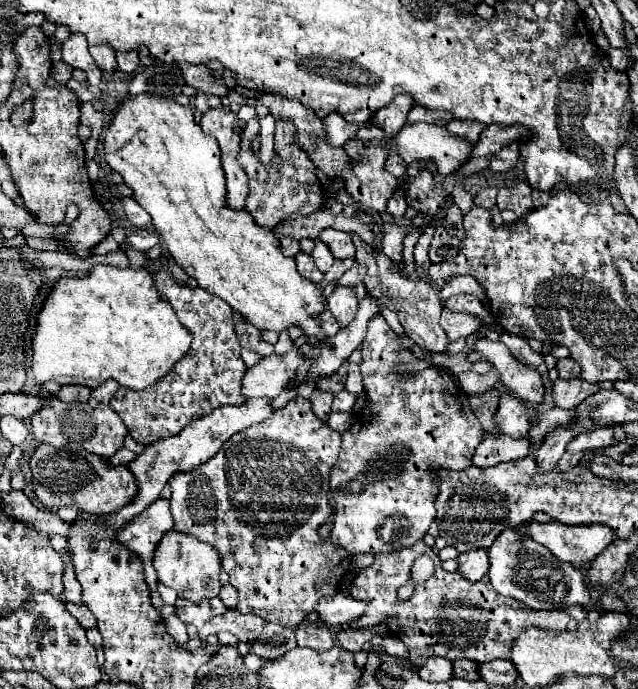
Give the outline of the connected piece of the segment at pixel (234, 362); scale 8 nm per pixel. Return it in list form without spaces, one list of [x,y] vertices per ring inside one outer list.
[[[155,271],[155,281],[159,291],[173,305],[179,321],[193,331],[193,341],[189,353],[171,373],[167,373],[167,381],[157,381],[143,391],[119,387],[111,399],[111,409],[123,419],[129,435],[141,445],[181,433],[191,419],[203,417],[215,407],[241,405],[245,401],[241,395],[241,377],[247,367],[239,355],[241,345],[233,329],[233,309],[223,299],[201,287],[191,289],[187,285],[179,285],[167,271]]]

